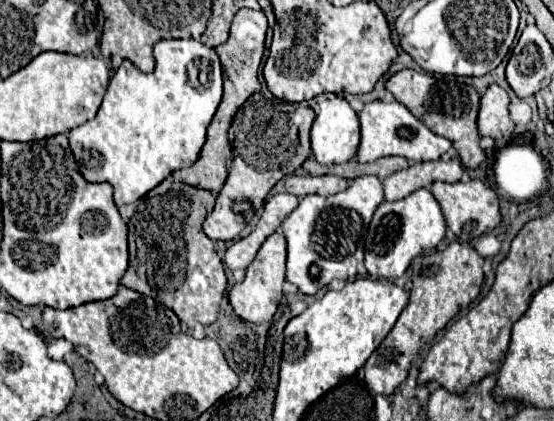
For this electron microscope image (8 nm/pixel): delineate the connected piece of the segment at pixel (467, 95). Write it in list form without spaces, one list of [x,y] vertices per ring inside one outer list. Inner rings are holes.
[[[400,70],[386,80],[386,90],[392,92],[394,98],[404,104],[434,134],[448,138],[466,168],[478,168],[486,160],[486,154],[478,144],[480,134],[476,128],[480,94],[472,86],[460,84],[454,78],[436,78],[426,72]]]

